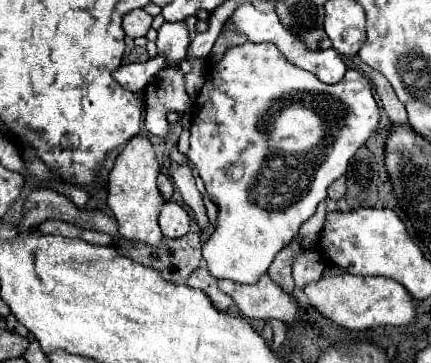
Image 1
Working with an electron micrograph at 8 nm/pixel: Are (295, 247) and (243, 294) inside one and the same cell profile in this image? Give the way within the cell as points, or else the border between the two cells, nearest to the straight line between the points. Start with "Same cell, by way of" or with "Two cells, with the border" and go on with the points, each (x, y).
Two cells, with the border (267, 273), (283, 291), (292, 294)

